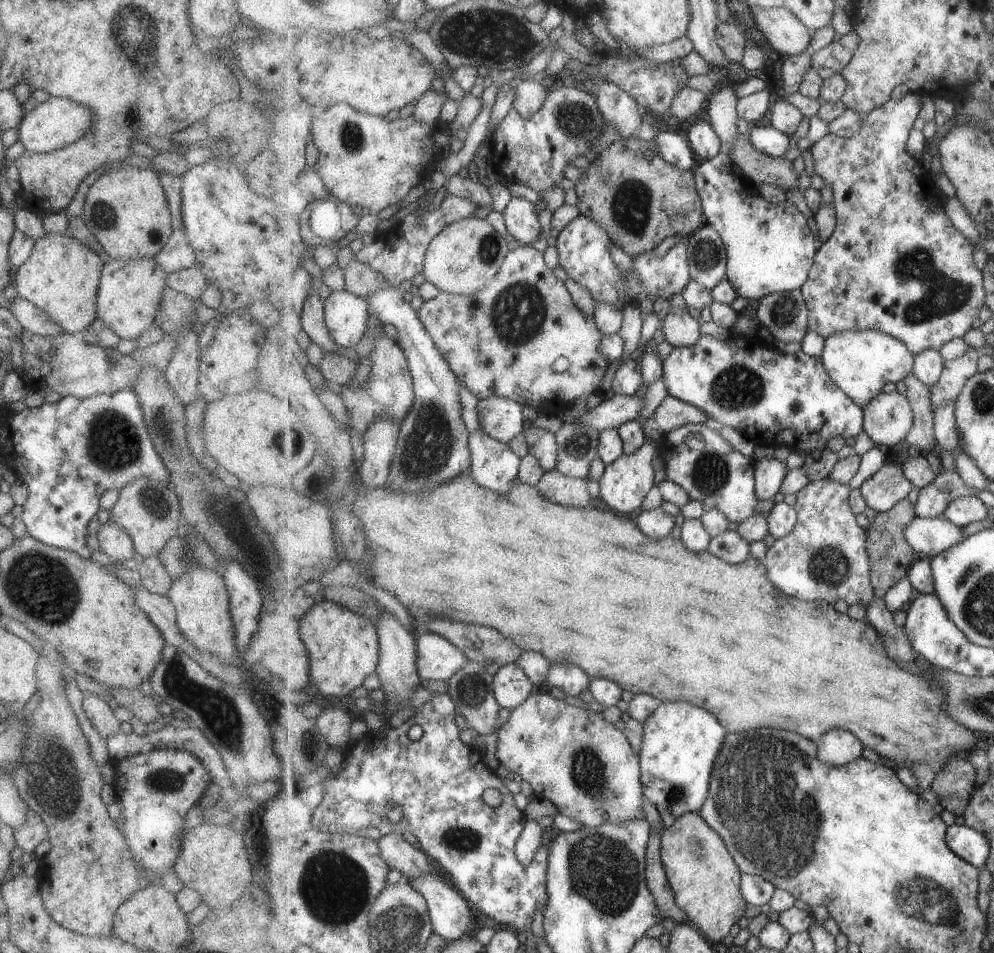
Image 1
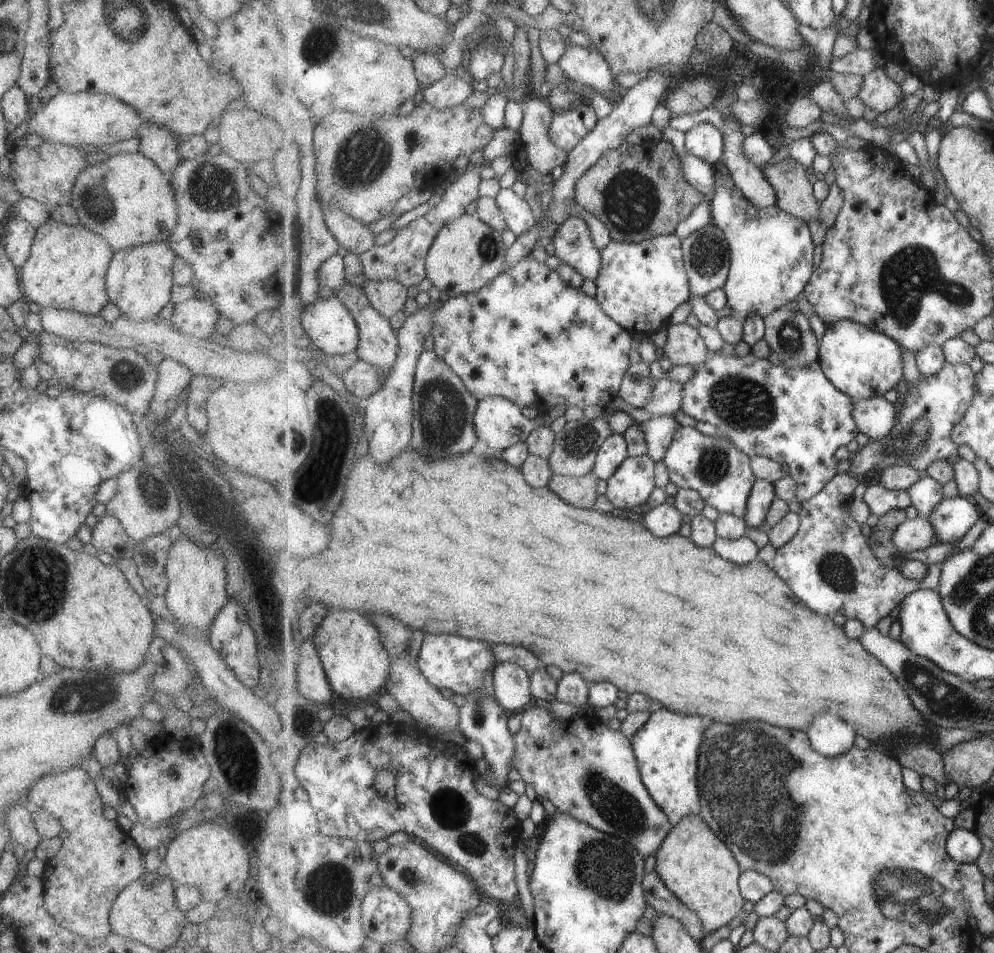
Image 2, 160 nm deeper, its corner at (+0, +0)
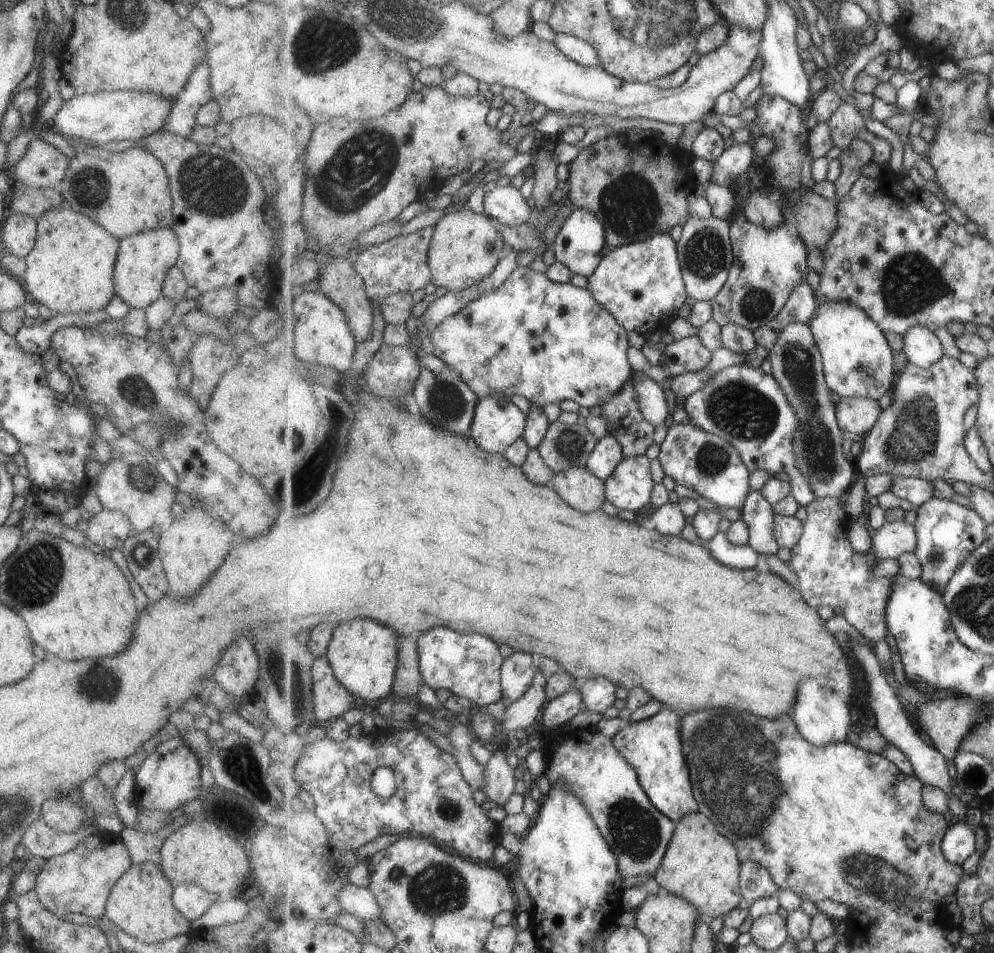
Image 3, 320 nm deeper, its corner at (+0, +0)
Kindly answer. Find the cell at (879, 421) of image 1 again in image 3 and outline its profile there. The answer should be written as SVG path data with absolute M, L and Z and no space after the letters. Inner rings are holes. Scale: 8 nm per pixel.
M840 397L836 404L839 426L846 435L866 436L882 415L879 402L867 397Z

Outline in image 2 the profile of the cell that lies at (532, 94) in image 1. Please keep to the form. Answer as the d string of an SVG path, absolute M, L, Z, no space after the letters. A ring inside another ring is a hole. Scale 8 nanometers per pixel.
M536 94L529 96L524 102L524 119L520 128L521 144L527 153L527 160L530 165L543 176L544 181L550 179L551 172L554 168L565 166L568 159L568 152L559 148L550 137L550 128L554 108L549 102L546 104L538 98Z

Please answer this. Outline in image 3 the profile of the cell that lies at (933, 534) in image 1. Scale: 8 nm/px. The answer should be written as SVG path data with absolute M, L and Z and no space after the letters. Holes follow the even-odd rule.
M905 521L885 522L871 533L872 550L880 560L898 559L903 553L914 552L918 547L918 534L915 525Z

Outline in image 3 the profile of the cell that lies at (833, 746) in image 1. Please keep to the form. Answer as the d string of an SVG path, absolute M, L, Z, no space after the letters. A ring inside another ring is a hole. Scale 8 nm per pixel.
M807 680L807 684L799 688L799 704L795 706L793 716L802 735L817 746L847 741L849 729L853 724L851 708L847 702L838 692L823 686L821 680Z

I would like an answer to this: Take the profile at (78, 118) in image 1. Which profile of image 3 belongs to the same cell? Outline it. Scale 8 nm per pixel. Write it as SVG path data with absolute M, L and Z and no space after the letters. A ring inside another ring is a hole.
M133 89L76 94L61 103L61 107L48 120L48 124L63 136L87 144L104 146L113 140L131 140L135 143L164 128L173 103L173 97Z

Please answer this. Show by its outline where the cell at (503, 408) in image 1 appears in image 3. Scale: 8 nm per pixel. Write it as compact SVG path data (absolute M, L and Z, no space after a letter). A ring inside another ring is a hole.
M491 395L480 399L475 411L474 422L469 430L469 436L476 440L481 449L490 453L504 453L526 430L527 415L521 412L519 406L502 395Z

